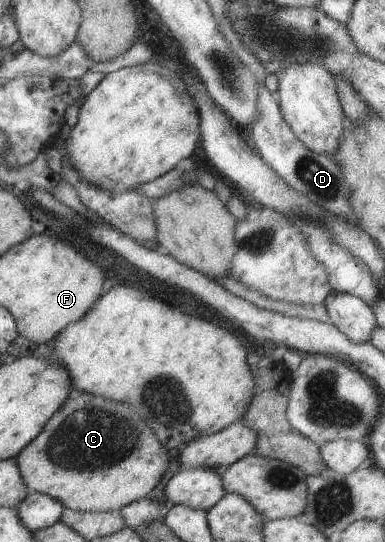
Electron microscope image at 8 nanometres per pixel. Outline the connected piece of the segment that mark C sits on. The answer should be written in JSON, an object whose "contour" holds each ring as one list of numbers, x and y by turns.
{"contour":[[72,388,42,432,17,454,16,460,29,493,51,496,66,509,95,513,119,511,135,500,148,498,168,468,168,450,128,404]]}

